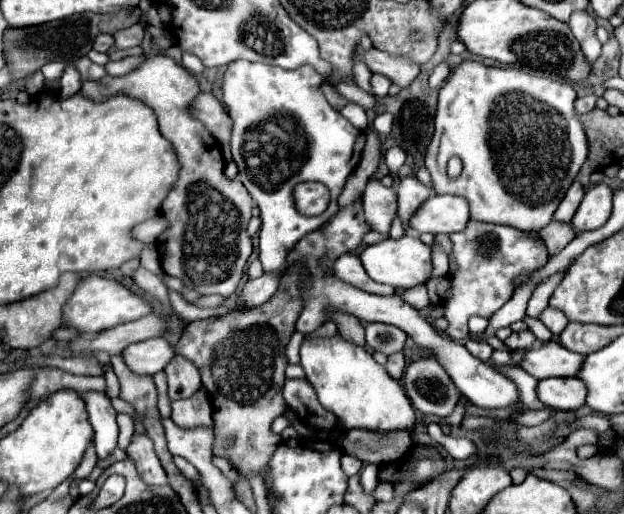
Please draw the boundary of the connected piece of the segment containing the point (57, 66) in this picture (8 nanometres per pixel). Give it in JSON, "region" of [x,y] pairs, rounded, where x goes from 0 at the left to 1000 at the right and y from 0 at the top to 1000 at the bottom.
{"region":[[[80,123],[80,126],[71,126],[64,138],[74,158],[87,158],[87,154],[96,154],[96,146],[103,138],[103,123]]]}

